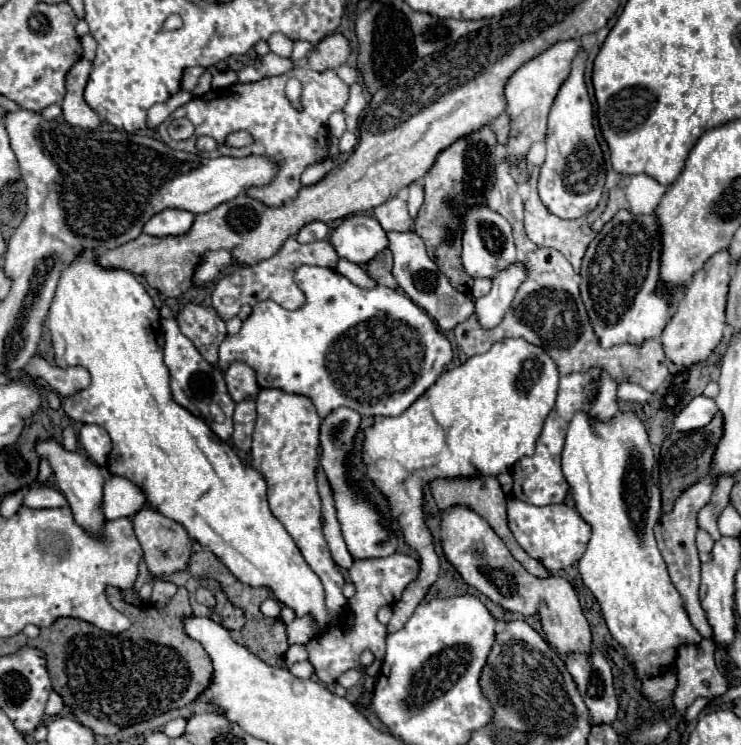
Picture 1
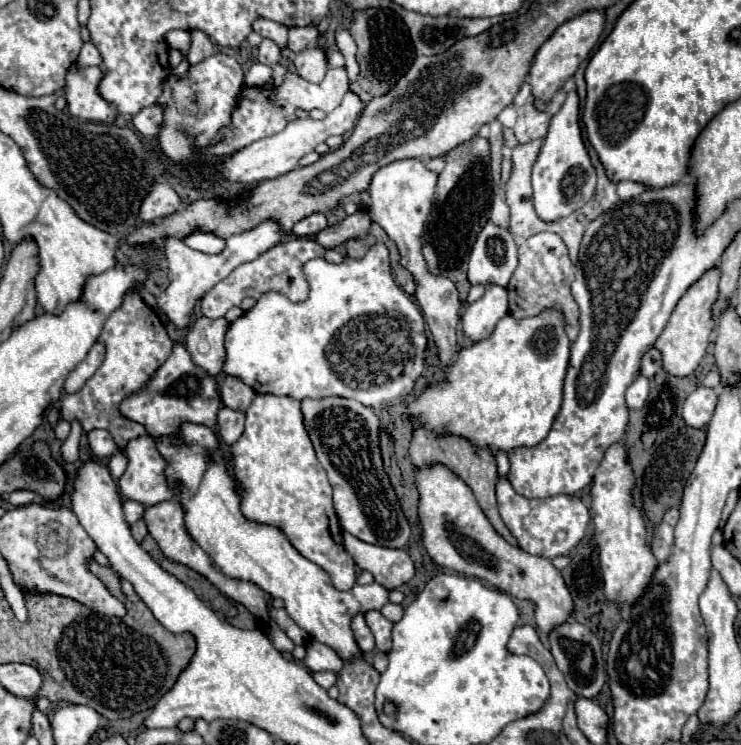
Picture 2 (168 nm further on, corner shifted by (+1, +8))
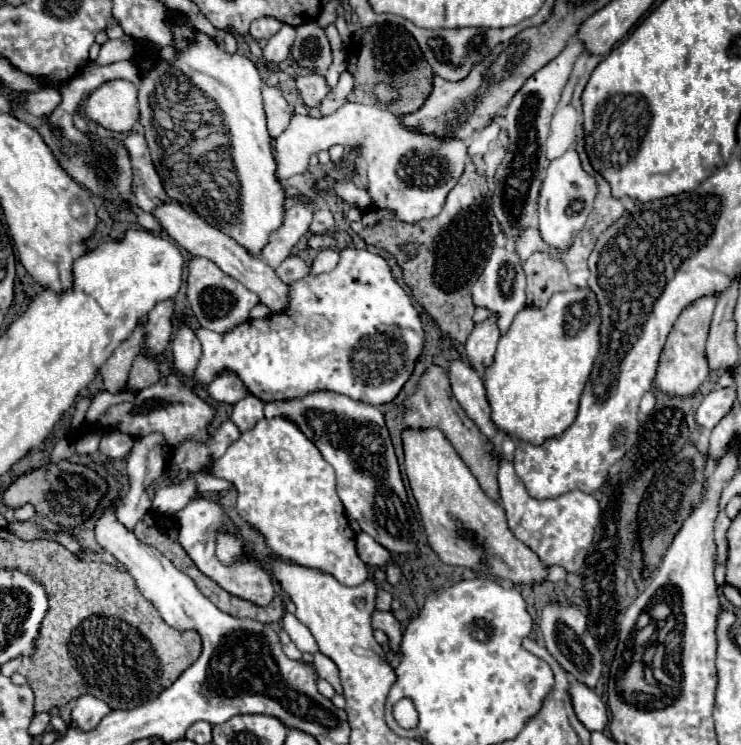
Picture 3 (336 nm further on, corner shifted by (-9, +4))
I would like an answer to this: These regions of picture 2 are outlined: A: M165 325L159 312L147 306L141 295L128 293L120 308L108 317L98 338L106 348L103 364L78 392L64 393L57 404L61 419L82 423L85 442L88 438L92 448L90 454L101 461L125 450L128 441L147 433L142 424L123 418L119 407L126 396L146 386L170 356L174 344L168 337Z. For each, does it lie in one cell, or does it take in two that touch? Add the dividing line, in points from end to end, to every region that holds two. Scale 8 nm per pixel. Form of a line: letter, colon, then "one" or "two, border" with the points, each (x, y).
A: two, border (85, 435), (91, 429), (106, 429), (121, 449)

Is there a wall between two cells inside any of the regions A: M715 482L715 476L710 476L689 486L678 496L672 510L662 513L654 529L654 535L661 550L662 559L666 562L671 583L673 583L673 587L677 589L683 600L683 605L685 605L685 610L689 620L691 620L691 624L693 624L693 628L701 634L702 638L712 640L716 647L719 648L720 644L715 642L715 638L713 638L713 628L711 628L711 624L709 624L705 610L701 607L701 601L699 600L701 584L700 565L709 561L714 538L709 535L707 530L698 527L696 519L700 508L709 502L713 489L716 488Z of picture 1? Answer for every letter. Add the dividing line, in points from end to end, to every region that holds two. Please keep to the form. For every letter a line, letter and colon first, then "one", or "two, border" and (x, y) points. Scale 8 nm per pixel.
A: two, border (698, 527), (695, 532), (695, 546), (701, 562)

